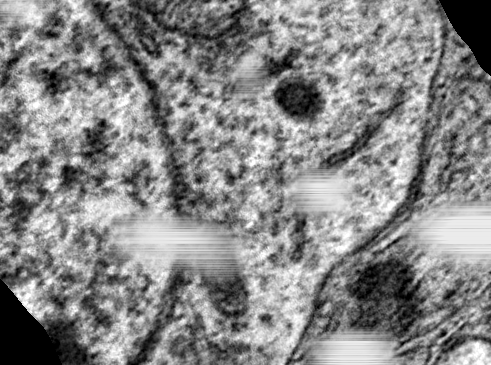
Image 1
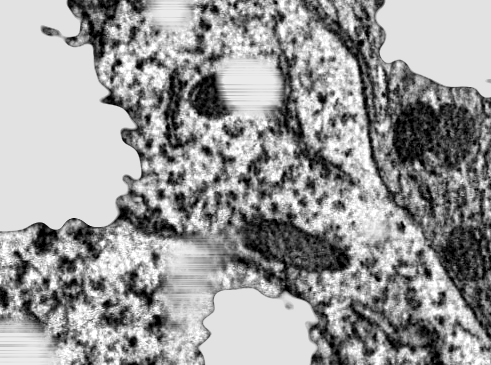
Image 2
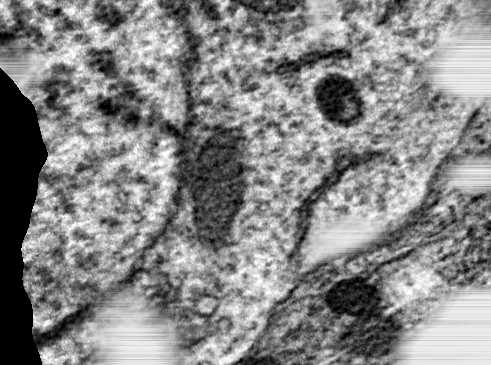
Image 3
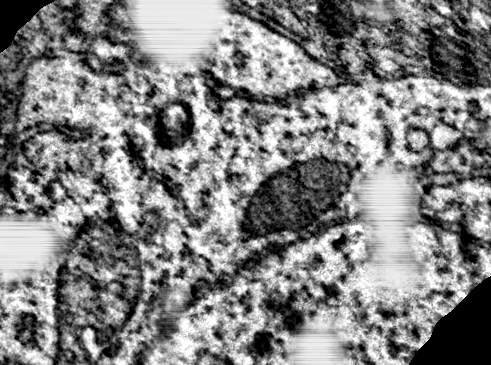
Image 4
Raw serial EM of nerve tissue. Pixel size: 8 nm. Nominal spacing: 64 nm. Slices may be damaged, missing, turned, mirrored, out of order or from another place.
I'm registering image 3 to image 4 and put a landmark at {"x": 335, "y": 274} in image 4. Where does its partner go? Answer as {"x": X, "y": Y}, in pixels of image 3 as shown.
{"x": 129, "y": 164}

